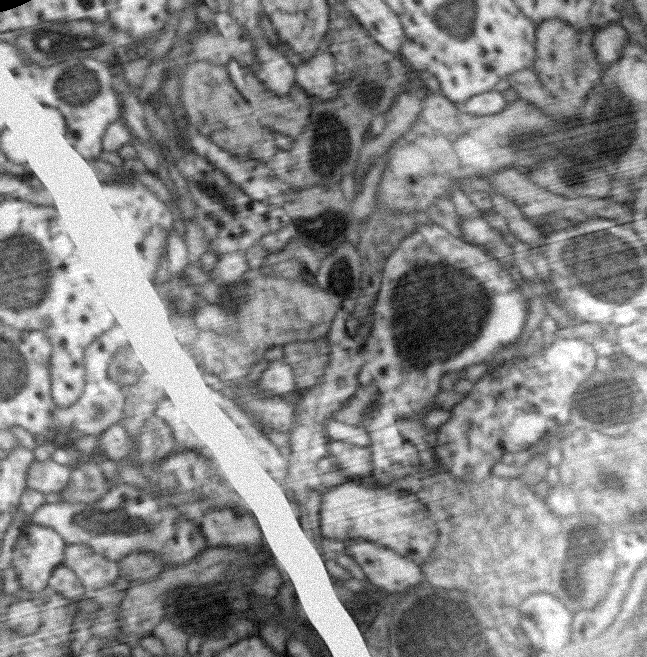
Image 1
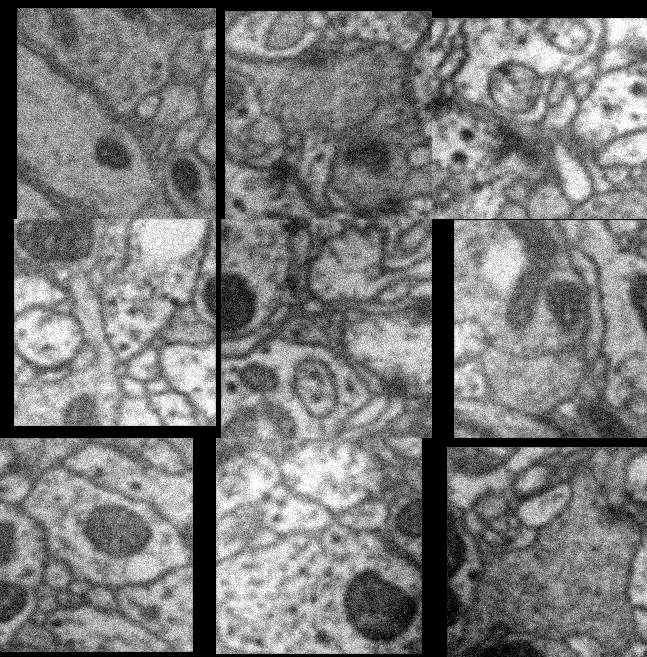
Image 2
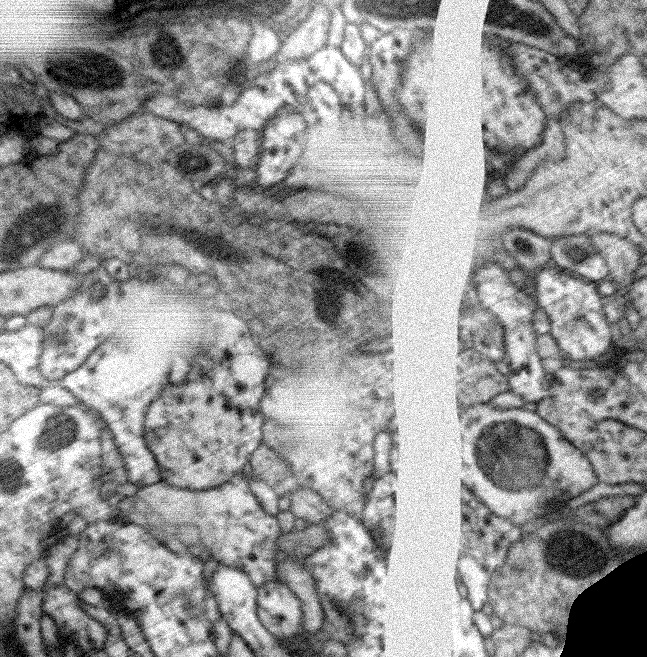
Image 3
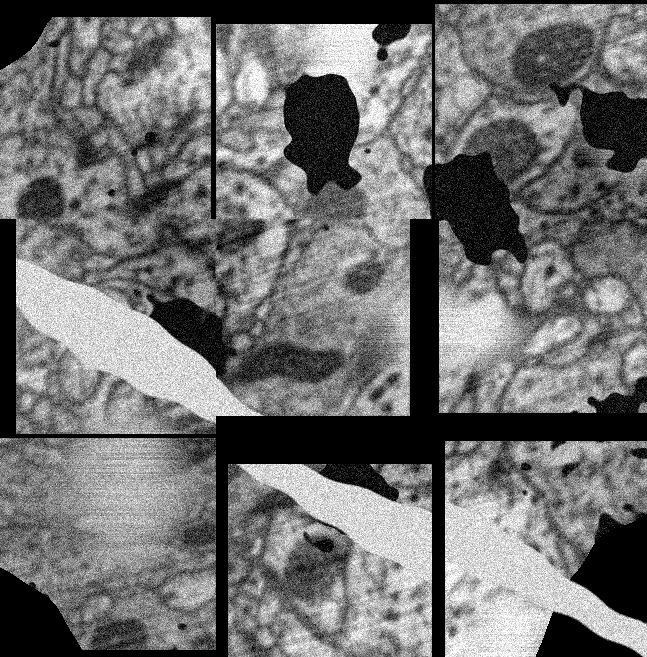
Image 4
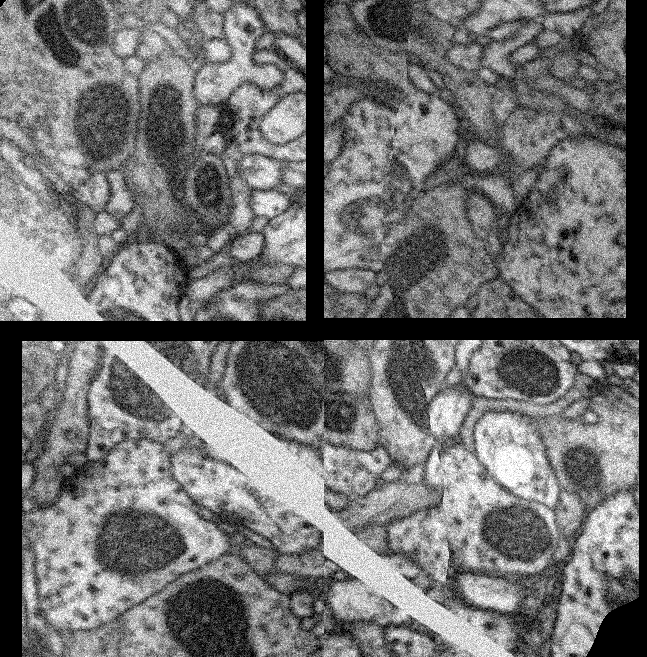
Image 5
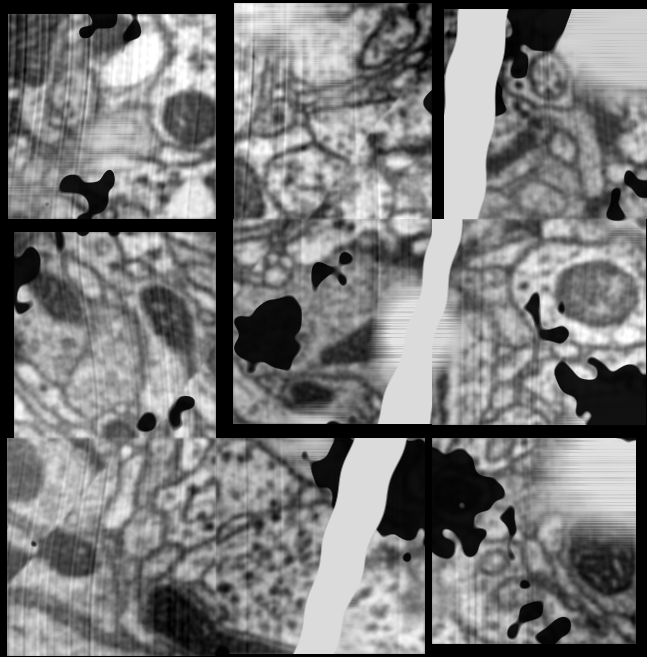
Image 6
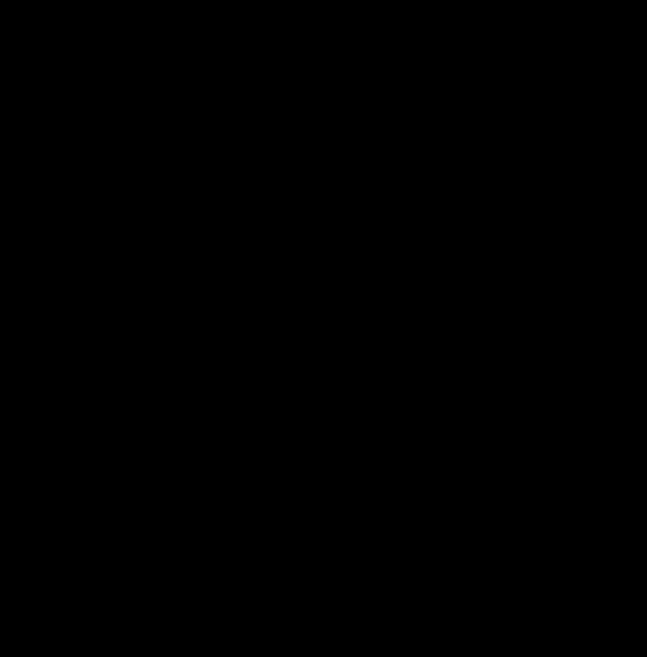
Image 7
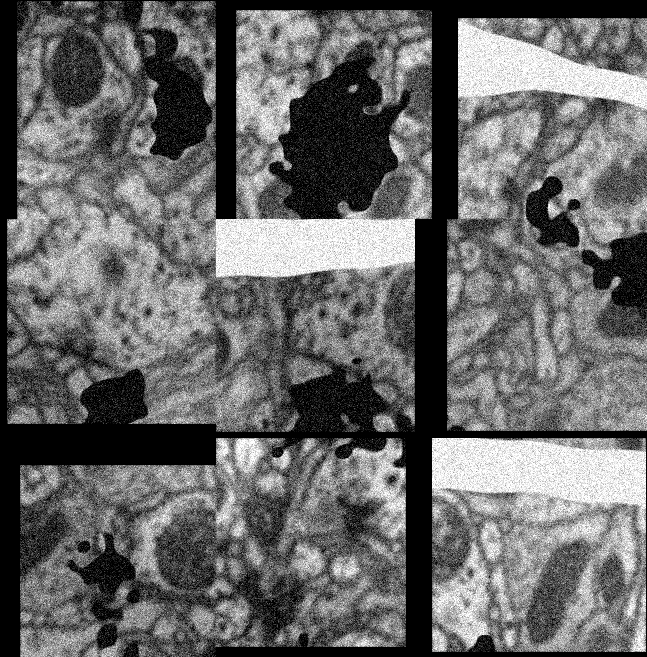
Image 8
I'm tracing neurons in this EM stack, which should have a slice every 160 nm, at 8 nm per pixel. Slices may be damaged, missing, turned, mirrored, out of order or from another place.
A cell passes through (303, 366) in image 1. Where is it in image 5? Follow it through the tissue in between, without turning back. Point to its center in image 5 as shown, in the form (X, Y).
(326, 345)

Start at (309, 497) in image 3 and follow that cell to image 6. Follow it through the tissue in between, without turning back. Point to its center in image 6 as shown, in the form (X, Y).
(535, 196)

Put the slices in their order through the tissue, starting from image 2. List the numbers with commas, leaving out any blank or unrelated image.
2, 6, 3, 4, 8, 5, 1

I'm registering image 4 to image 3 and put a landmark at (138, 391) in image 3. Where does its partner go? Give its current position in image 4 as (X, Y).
(198, 247)

